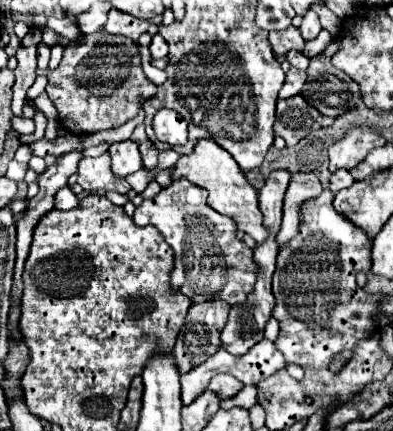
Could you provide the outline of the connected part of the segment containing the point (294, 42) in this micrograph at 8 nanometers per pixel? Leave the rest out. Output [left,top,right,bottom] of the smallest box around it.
[269,26,305,58]

